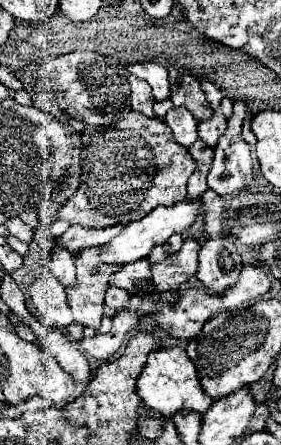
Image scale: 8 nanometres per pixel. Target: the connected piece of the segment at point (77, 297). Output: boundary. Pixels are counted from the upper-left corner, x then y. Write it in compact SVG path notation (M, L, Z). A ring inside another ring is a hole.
M97 247L83 249L77 259L77 281L73 287L67 287L67 305L73 311L75 323L83 327L101 327L105 291L109 287L109 277L121 269L121 265L103 263Z

